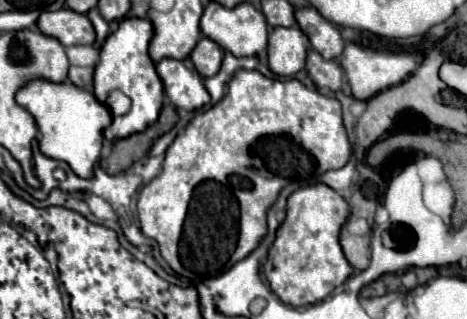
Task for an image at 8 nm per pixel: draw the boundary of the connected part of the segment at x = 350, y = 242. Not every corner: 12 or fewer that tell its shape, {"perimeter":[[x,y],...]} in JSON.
{"perimeter":[[342,228],[340,244],[356,270],[370,264],[368,236],[352,236]]}

